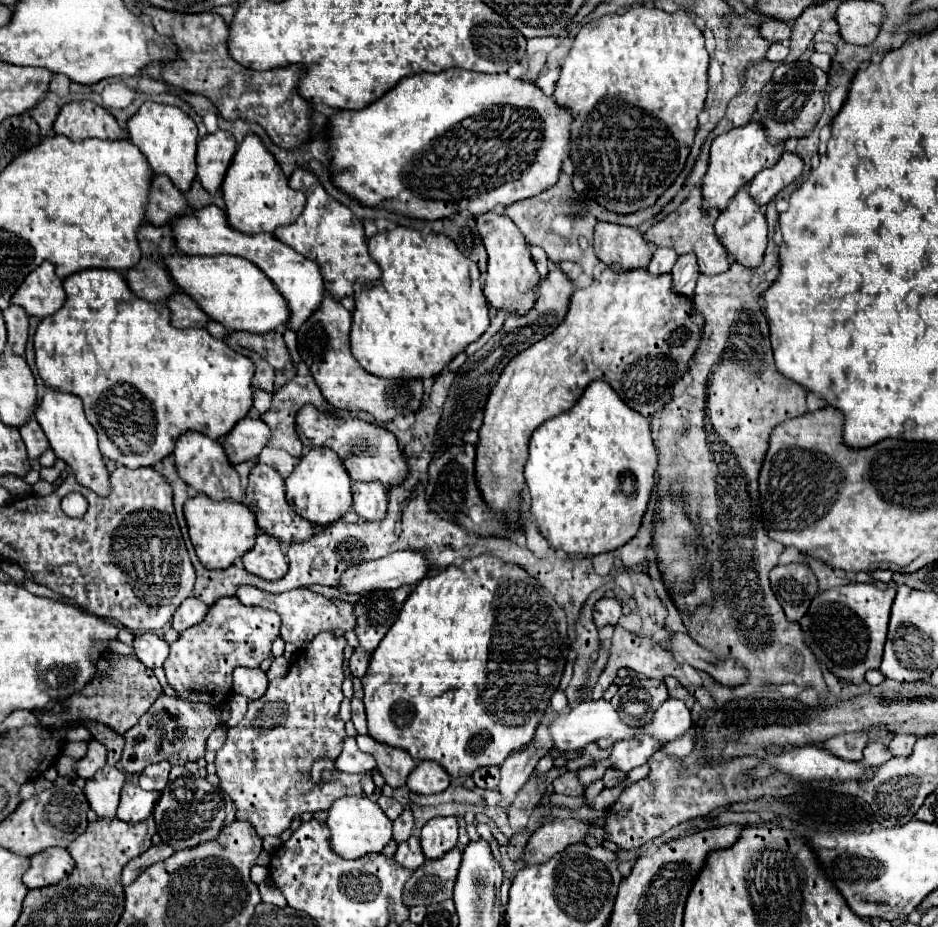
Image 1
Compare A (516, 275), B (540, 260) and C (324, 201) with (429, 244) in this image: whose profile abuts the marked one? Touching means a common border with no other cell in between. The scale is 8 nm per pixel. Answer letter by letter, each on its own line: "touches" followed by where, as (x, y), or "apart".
A: touches (486, 299)
B: apart
C: touches (362, 276)

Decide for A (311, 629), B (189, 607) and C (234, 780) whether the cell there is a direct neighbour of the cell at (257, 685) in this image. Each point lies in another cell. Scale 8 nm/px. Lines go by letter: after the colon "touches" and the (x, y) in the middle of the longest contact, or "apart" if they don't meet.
A: apart
B: apart
C: touches (262, 695)

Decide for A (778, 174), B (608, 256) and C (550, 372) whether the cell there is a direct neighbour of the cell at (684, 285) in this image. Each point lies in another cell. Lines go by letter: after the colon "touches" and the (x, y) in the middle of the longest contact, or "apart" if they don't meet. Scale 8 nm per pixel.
A: apart
B: apart
C: touches (676, 291)

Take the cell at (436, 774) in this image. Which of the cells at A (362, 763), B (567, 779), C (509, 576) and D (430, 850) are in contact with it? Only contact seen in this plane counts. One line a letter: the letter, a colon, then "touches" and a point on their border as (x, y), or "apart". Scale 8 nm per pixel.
A: apart
B: apart
C: touches (439, 765)
D: apart

